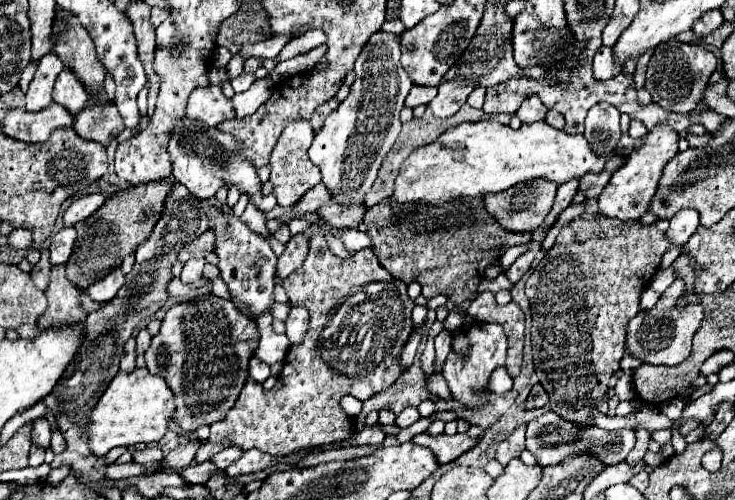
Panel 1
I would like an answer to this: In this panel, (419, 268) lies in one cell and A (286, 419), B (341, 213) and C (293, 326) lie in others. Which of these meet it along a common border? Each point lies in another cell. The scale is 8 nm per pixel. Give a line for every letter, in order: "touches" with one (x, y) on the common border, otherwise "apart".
A: touches (385, 268)
B: touches (361, 217)
C: apart

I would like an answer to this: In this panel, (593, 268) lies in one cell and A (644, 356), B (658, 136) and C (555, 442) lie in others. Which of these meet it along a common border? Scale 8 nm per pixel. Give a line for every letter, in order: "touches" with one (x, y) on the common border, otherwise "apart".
A: touches (625, 329)
B: touches (615, 218)
C: touches (569, 420)

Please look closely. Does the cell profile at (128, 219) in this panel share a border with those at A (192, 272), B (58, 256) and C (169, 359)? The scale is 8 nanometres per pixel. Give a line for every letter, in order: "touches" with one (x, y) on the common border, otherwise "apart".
A: apart
B: touches (73, 244)
C: apart

